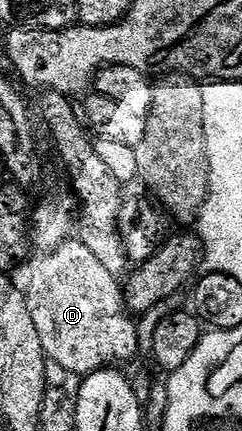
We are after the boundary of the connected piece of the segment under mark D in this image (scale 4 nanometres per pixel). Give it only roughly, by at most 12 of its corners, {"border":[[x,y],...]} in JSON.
{"border":[[77,239],[29,262],[47,358],[85,375],[136,356],[119,278]]}

